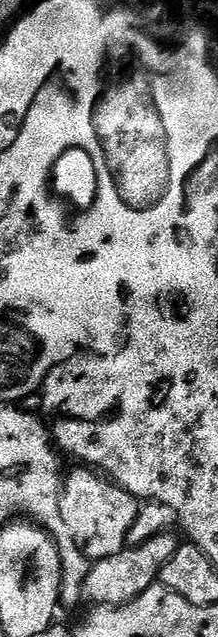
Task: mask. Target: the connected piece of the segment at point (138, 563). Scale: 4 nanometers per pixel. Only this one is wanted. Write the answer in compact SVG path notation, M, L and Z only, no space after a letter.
M165 532L146 540L146 544L128 546L114 556L92 562L84 581L83 597L89 598L96 606L124 606L130 600L142 596L146 588L157 585L162 568L166 568L166 560L174 556L178 545L174 535L175 533Z

